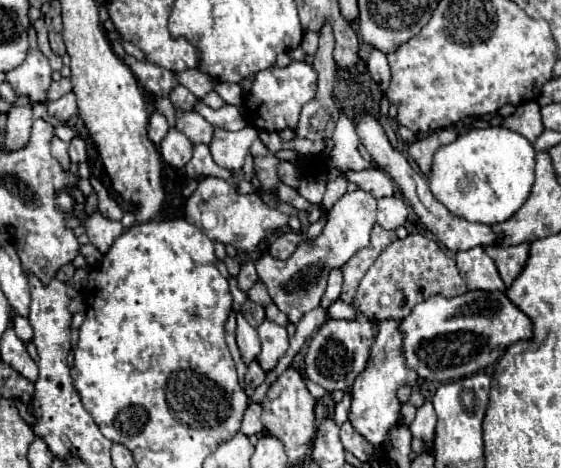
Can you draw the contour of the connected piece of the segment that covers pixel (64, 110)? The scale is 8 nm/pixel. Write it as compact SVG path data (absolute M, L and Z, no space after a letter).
M72 91L66 93L66 95L62 95L60 99L48 103L48 115L50 115L50 117L68 121L68 119L74 117L76 113L78 113L78 111L76 111L76 95L74 95Z

